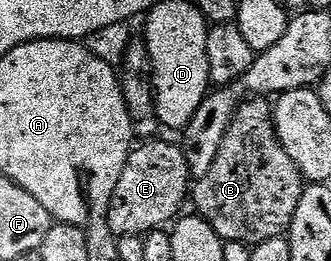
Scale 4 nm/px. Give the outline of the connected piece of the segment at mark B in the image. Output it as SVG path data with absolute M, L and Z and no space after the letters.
M271 118L264 119L257 127L252 127L249 131L237 131L232 129L228 132L224 139L223 147L217 155L217 159L214 160L211 166L204 171L204 180L200 184L195 184L194 187L194 199L196 195L196 207L195 210L198 212L201 219L207 219L210 226L217 231L221 239L227 241L229 244L232 243L250 243L249 245L257 245L266 243L268 239L274 239L278 237L284 237L289 234L292 222L294 221L294 213L298 209L300 204L300 198L304 192L306 186L306 180L303 175L300 174L298 165L290 157L288 150L284 148L284 144L274 126Z

